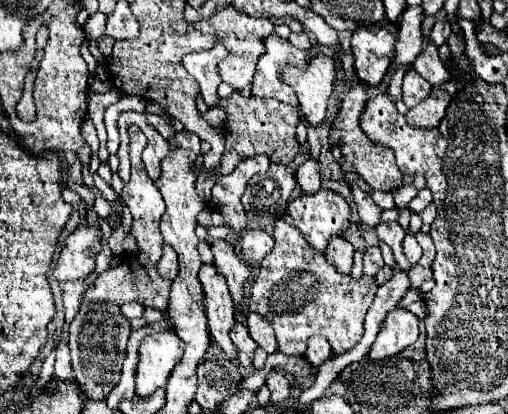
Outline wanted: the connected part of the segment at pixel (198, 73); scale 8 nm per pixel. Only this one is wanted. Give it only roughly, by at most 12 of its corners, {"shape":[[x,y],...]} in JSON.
{"shape":[[216,43],[210,51],[190,53],[184,69],[200,83],[208,107],[220,103],[218,63],[226,49]]}

